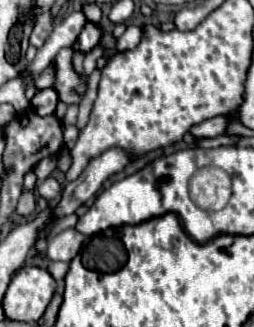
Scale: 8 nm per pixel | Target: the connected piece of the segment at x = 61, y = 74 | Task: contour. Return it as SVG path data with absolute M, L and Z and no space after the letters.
M62 48L56 56L56 82L54 88L60 94L60 100L66 104L80 102L84 90L86 90L86 80L84 76L76 76L72 68L72 48Z

